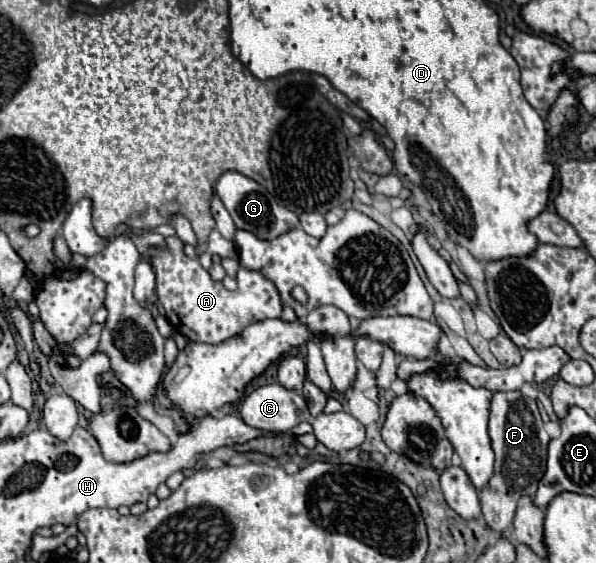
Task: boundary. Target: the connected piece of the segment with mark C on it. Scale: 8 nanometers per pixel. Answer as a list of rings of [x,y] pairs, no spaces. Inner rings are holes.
[[[264,385],[252,391],[240,405],[240,415],[252,427],[270,433],[288,433],[302,421],[310,421],[306,399],[282,385]]]

